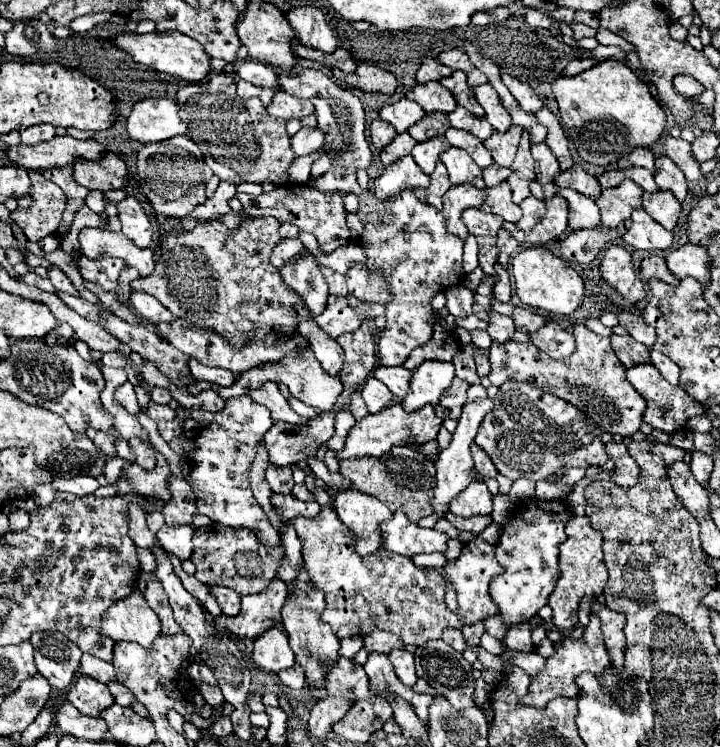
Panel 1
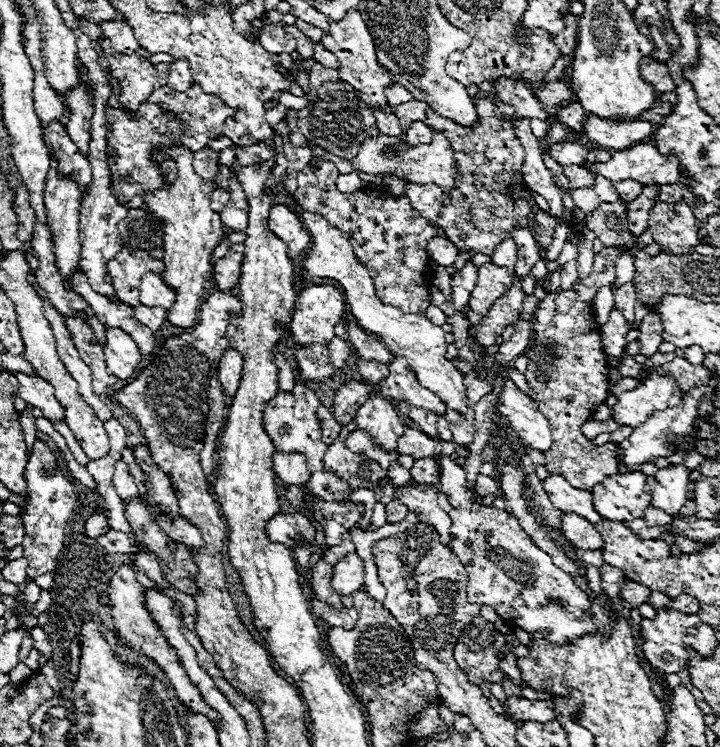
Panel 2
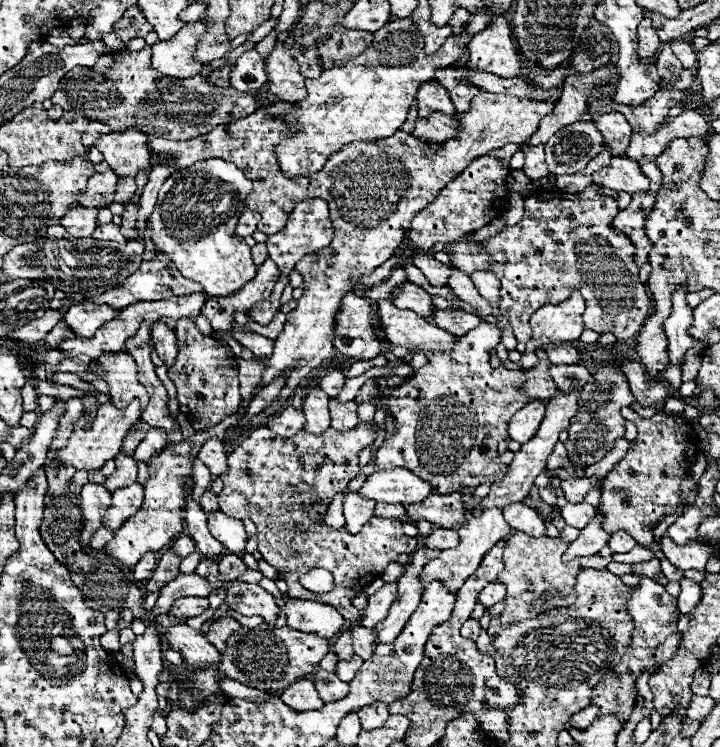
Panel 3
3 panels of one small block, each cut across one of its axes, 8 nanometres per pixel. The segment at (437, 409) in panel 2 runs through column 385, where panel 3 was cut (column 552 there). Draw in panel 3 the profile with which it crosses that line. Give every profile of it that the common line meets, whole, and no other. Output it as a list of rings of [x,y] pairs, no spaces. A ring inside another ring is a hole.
[[[540,350],[542,356],[538,356],[538,364],[532,368],[532,370],[526,370],[524,372],[524,384],[522,384],[522,394],[526,398],[540,398],[540,400],[548,400],[552,396],[556,396],[558,388],[548,372],[548,366],[550,366],[550,360],[548,356],[544,356],[544,352]]]

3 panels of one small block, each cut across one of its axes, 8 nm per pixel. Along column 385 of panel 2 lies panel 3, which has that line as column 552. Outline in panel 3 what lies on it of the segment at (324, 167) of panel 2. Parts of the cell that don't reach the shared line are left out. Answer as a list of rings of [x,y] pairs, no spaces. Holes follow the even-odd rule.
[[[590,184],[590,186],[588,186],[584,192],[580,192],[580,194],[567,194],[566,192],[560,191],[537,191],[524,200],[524,216],[516,226],[504,228],[500,234],[496,234],[496,236],[480,242],[482,248],[484,248],[484,252],[486,252],[486,256],[488,256],[490,262],[492,262],[492,264],[488,266],[488,270],[490,270],[490,272],[500,280],[500,284],[502,284],[502,286],[500,286],[500,302],[498,302],[498,308],[500,308],[502,316],[508,318],[508,322],[510,322],[510,326],[512,326],[512,330],[514,330],[516,340],[526,342],[526,340],[532,338],[532,330],[530,330],[530,324],[528,324],[532,312],[536,312],[536,310],[538,310],[540,306],[544,306],[544,304],[558,304],[558,302],[566,300],[572,290],[578,290],[578,292],[584,296],[584,300],[586,300],[586,312],[584,312],[584,324],[586,324],[586,328],[590,328],[590,330],[594,330],[594,332],[598,332],[598,334],[612,332],[612,334],[616,334],[616,338],[620,338],[620,340],[632,338],[632,336],[642,328],[644,320],[648,318],[648,312],[652,310],[652,302],[650,302],[650,298],[648,298],[646,284],[642,284],[640,278],[638,278],[638,266],[636,266],[636,262],[632,260],[634,250],[636,250],[634,244],[628,240],[628,236],[624,236],[624,232],[616,232],[616,228],[612,228],[612,220],[616,218],[618,212],[620,212],[620,210],[618,210],[618,206],[616,206],[616,200],[610,198],[610,196],[600,196],[600,186],[596,186],[596,184]]]

